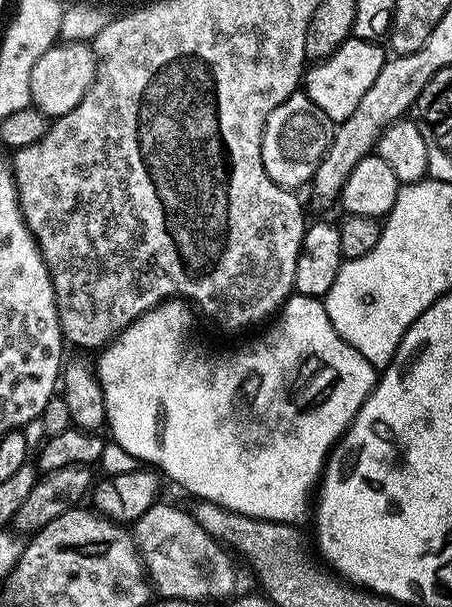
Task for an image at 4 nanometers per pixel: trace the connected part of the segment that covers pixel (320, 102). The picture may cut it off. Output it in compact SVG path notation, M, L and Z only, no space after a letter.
M349 37L336 51L312 62L306 68L301 79L302 90L332 124L338 125L346 121L353 109L357 109L361 97L365 97L369 85L377 81L377 73L381 73L385 62L385 54L379 46L378 42L370 39Z

